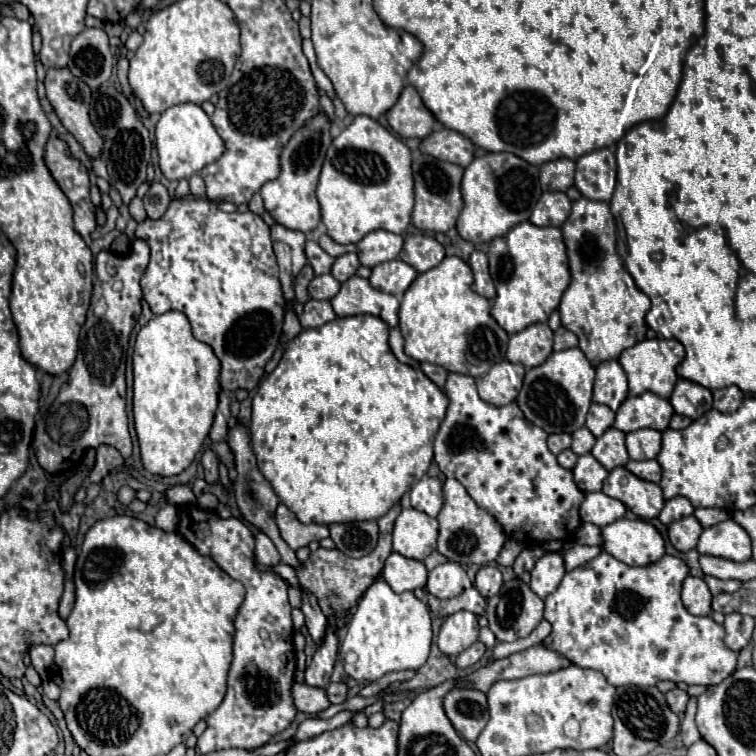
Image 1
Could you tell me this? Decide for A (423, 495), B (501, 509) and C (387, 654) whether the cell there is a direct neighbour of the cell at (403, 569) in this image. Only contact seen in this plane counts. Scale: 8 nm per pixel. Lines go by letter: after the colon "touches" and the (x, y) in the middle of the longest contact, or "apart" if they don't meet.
A: apart
B: apart
C: touches (392, 588)

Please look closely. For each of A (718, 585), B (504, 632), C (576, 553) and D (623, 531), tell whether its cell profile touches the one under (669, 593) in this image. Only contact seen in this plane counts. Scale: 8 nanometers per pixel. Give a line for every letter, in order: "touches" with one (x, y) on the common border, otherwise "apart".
A: apart
B: touches (543, 609)
C: touches (584, 564)
D: touches (627, 563)

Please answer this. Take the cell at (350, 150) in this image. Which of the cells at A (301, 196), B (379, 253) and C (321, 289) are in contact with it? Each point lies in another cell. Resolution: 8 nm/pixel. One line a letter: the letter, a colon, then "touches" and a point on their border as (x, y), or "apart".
A: touches (317, 183)
B: touches (377, 229)
C: apart

